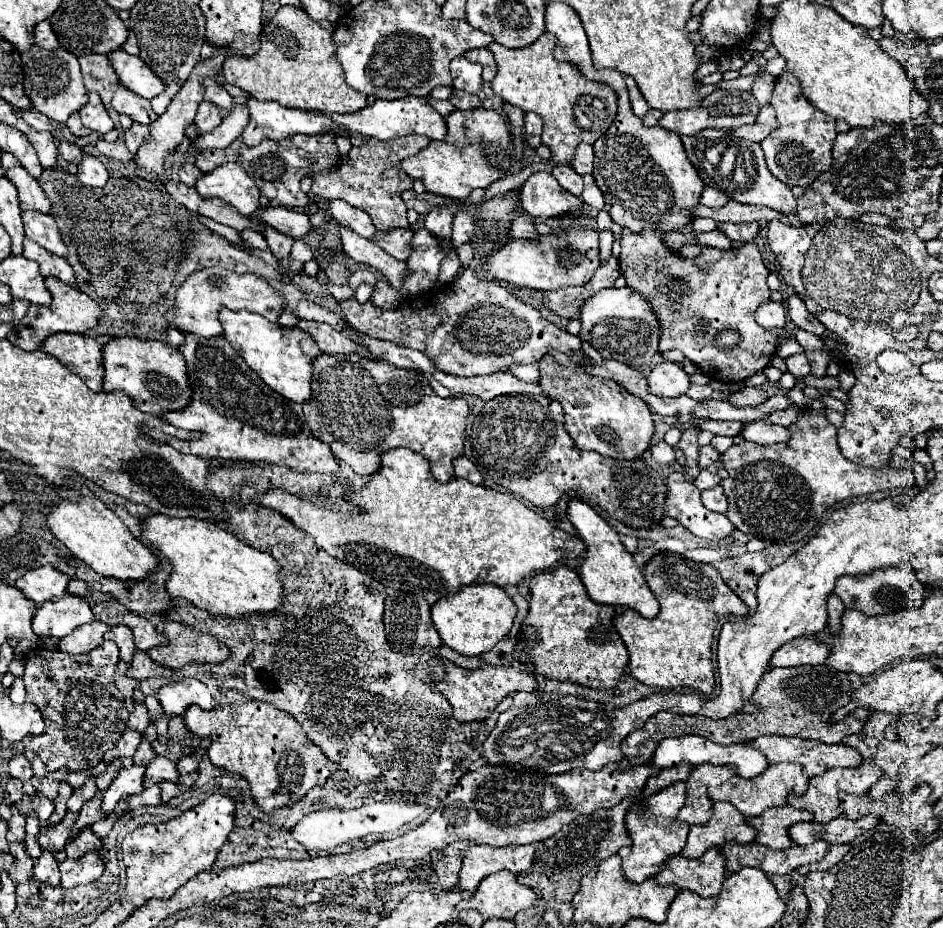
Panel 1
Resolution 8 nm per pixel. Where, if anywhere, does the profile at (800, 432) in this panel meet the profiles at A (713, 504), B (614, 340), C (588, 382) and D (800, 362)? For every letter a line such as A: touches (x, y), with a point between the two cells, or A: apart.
A: touches (725, 496)
B: apart
C: apart
D: apart

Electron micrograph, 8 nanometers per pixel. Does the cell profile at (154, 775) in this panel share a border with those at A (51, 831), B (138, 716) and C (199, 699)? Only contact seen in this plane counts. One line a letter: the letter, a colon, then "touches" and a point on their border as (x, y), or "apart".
A: apart
B: apart
C: apart

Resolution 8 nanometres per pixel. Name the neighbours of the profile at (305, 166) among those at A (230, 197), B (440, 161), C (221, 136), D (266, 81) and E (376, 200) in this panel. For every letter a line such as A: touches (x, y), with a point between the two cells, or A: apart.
A: touches (244, 171)
B: apart
C: touches (219, 147)
D: apart
E: touches (321, 171)

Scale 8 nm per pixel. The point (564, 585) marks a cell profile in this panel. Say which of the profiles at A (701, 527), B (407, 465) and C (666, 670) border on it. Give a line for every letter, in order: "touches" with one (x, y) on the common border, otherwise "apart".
A: apart
B: touches (538, 571)
C: touches (621, 639)

